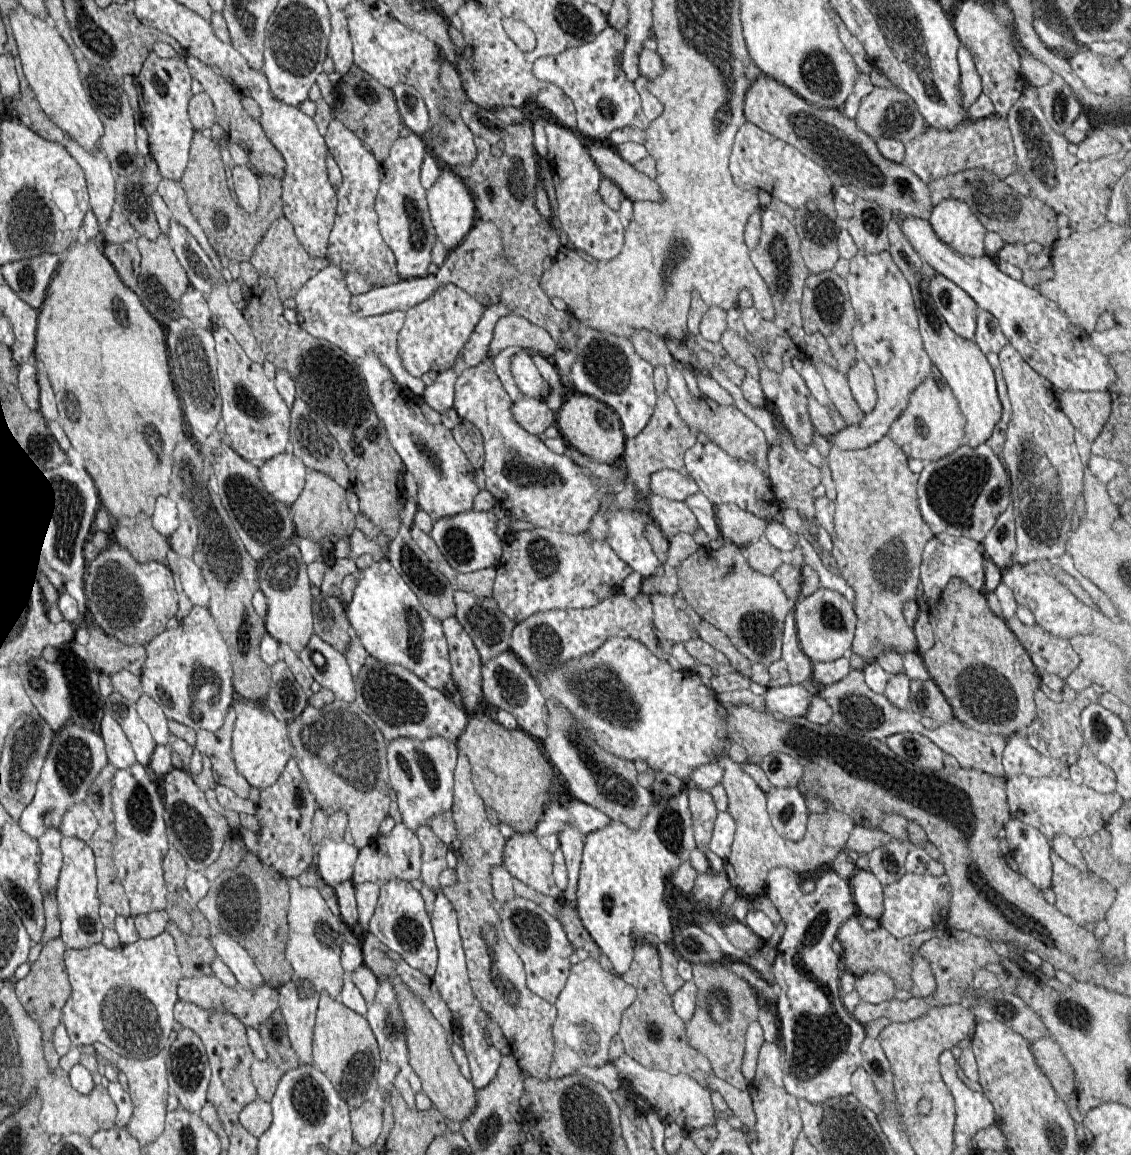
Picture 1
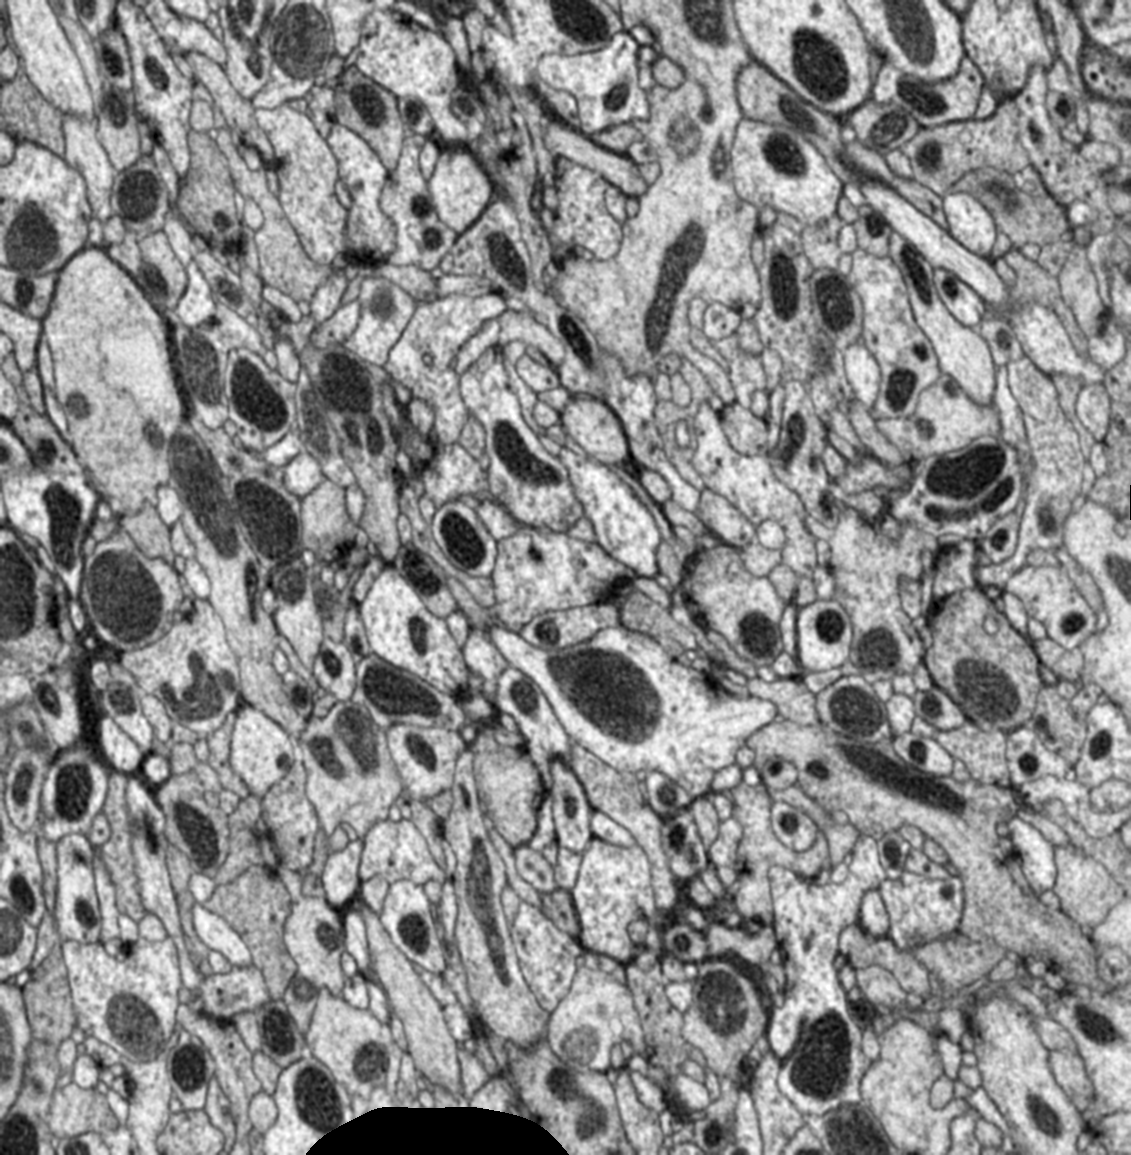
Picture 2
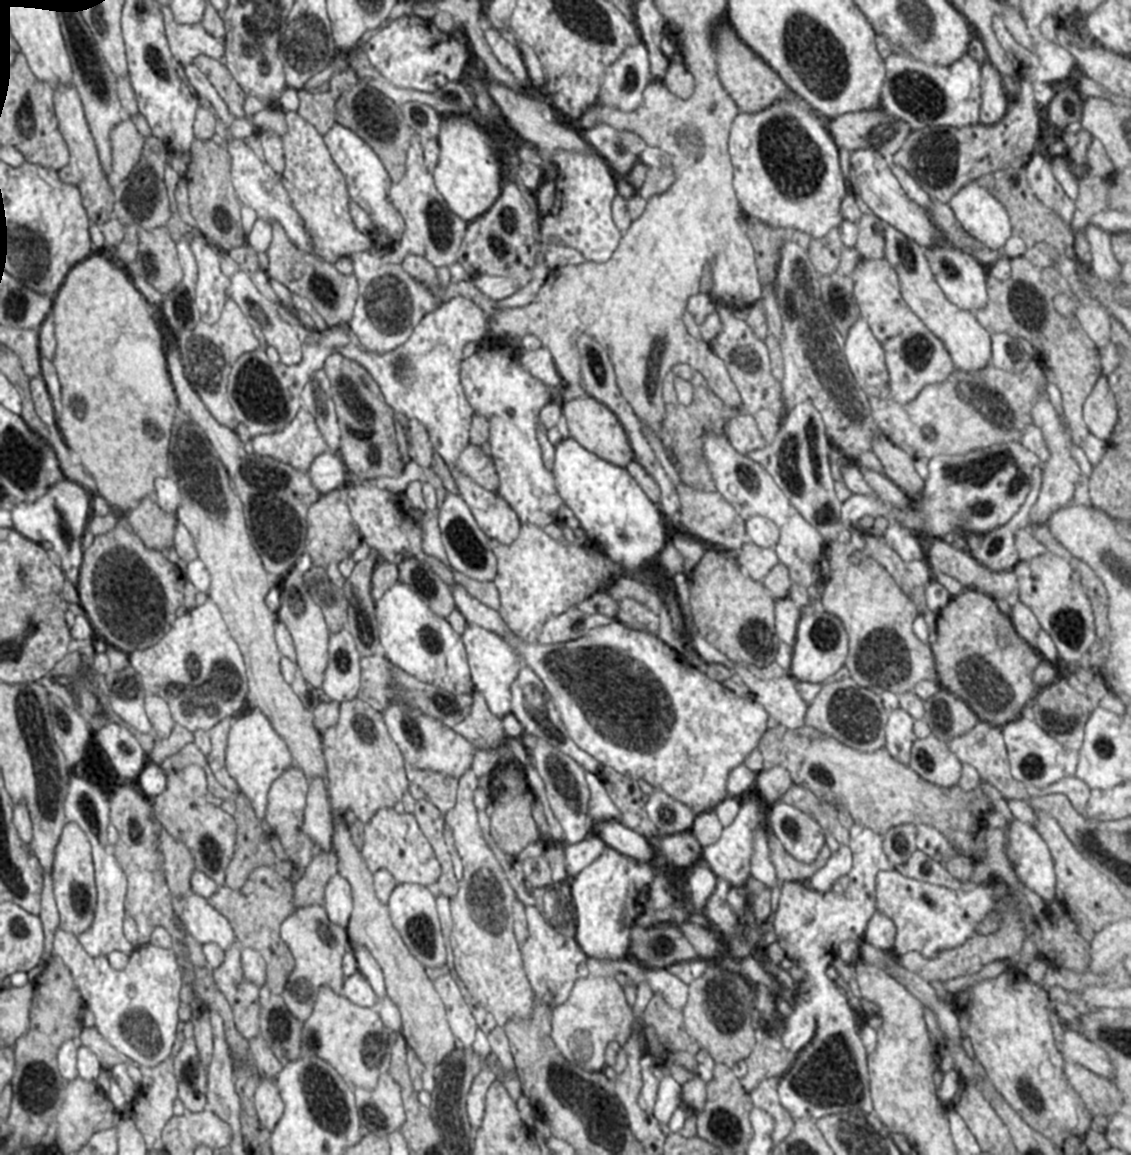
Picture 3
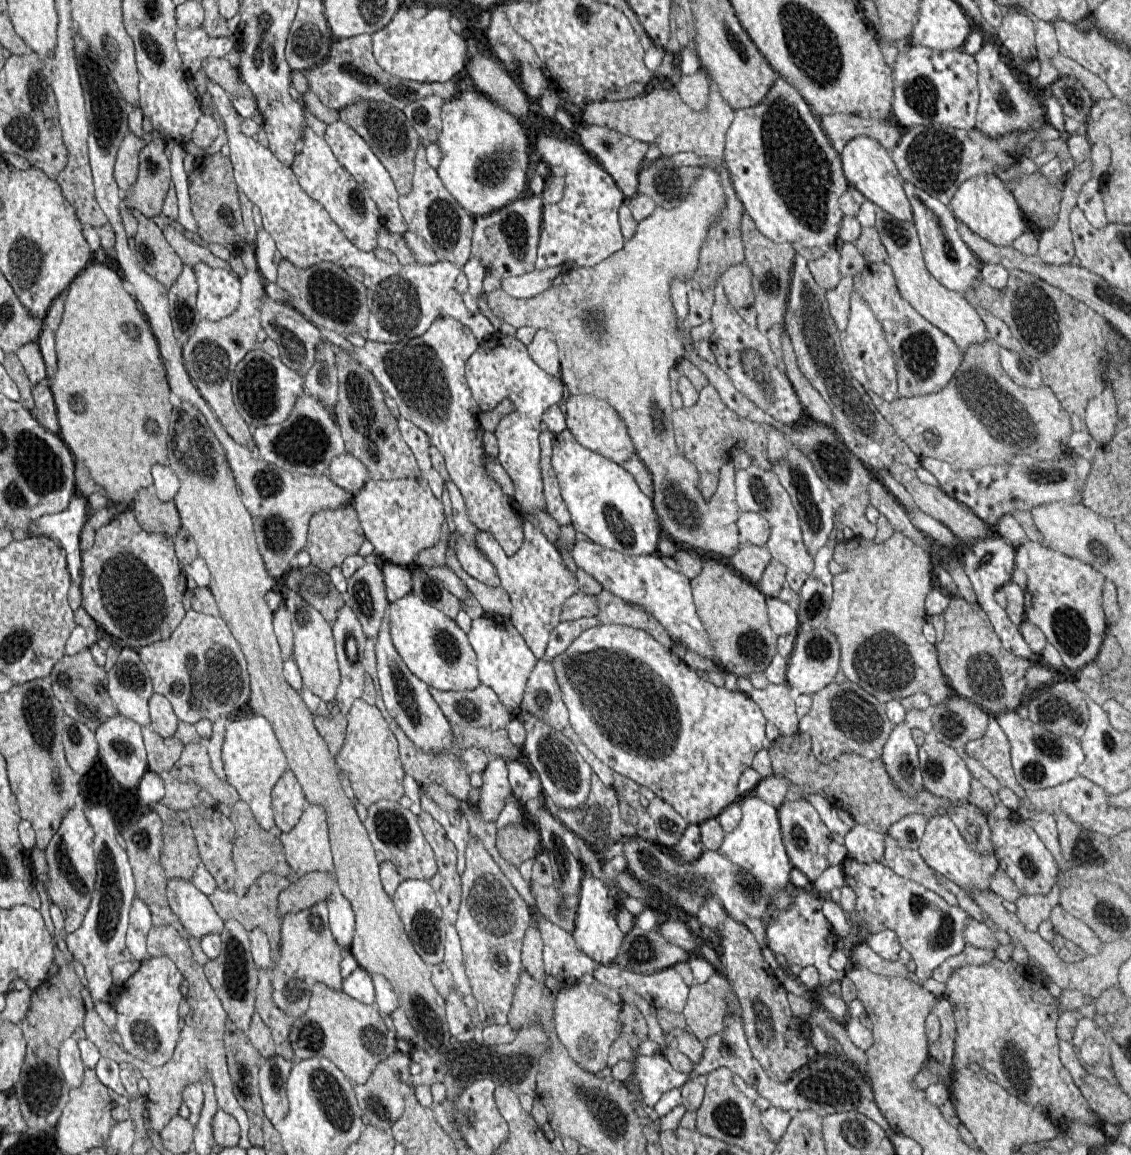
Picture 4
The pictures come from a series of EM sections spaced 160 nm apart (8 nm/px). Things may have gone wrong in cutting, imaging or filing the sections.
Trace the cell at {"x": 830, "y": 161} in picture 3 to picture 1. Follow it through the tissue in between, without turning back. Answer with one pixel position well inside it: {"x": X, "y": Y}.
{"x": 759, "y": 161}

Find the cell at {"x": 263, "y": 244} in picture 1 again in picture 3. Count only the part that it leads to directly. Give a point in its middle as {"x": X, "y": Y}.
{"x": 301, "y": 273}

